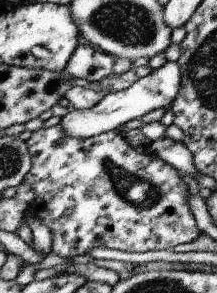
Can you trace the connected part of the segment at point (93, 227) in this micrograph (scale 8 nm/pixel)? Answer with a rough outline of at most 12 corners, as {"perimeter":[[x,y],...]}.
{"perimeter":[[57,124],[21,184],[50,254],[171,250],[200,232],[176,169]]}

